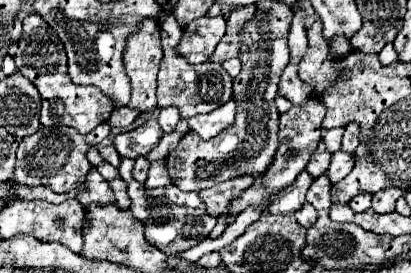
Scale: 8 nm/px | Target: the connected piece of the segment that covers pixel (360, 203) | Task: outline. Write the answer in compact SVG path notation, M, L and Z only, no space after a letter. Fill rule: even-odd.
M360 193L360 195L356 195L348 205L350 205L350 209L356 211L356 213L368 211L368 209L372 207L372 195L368 195L368 193Z

